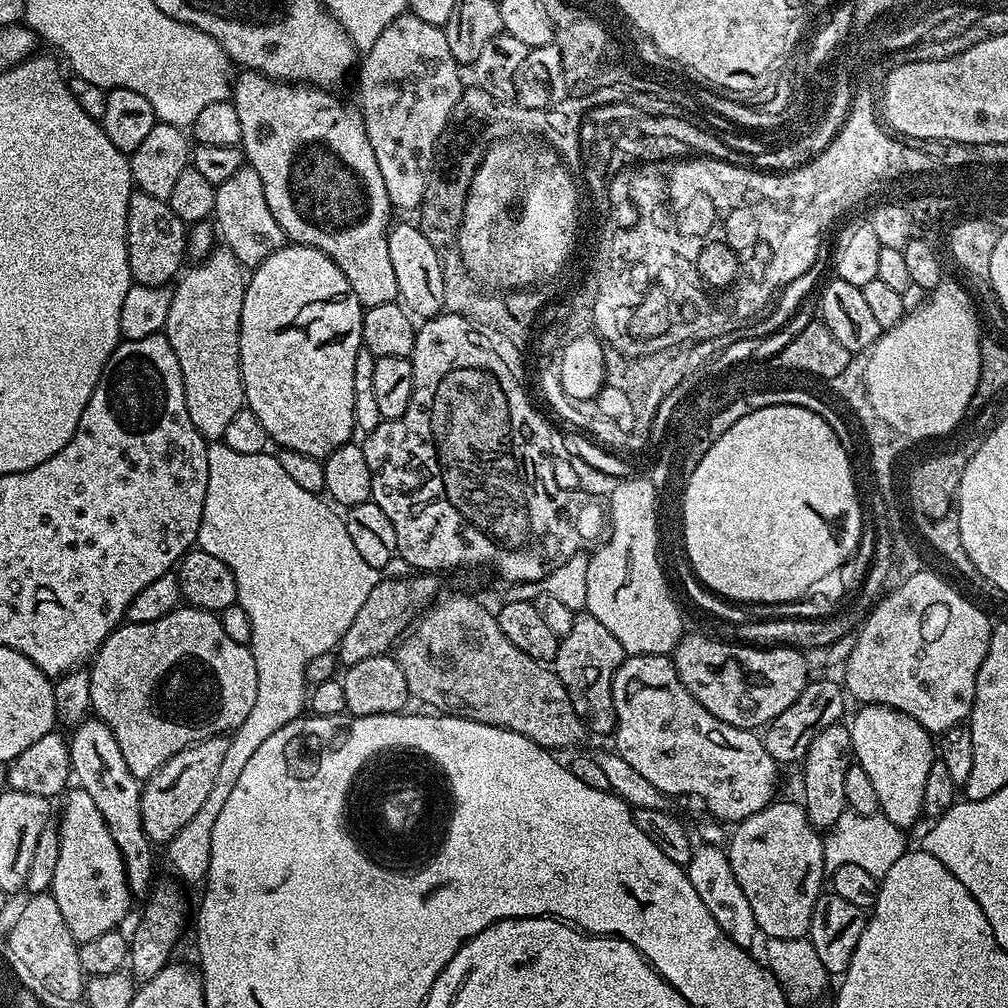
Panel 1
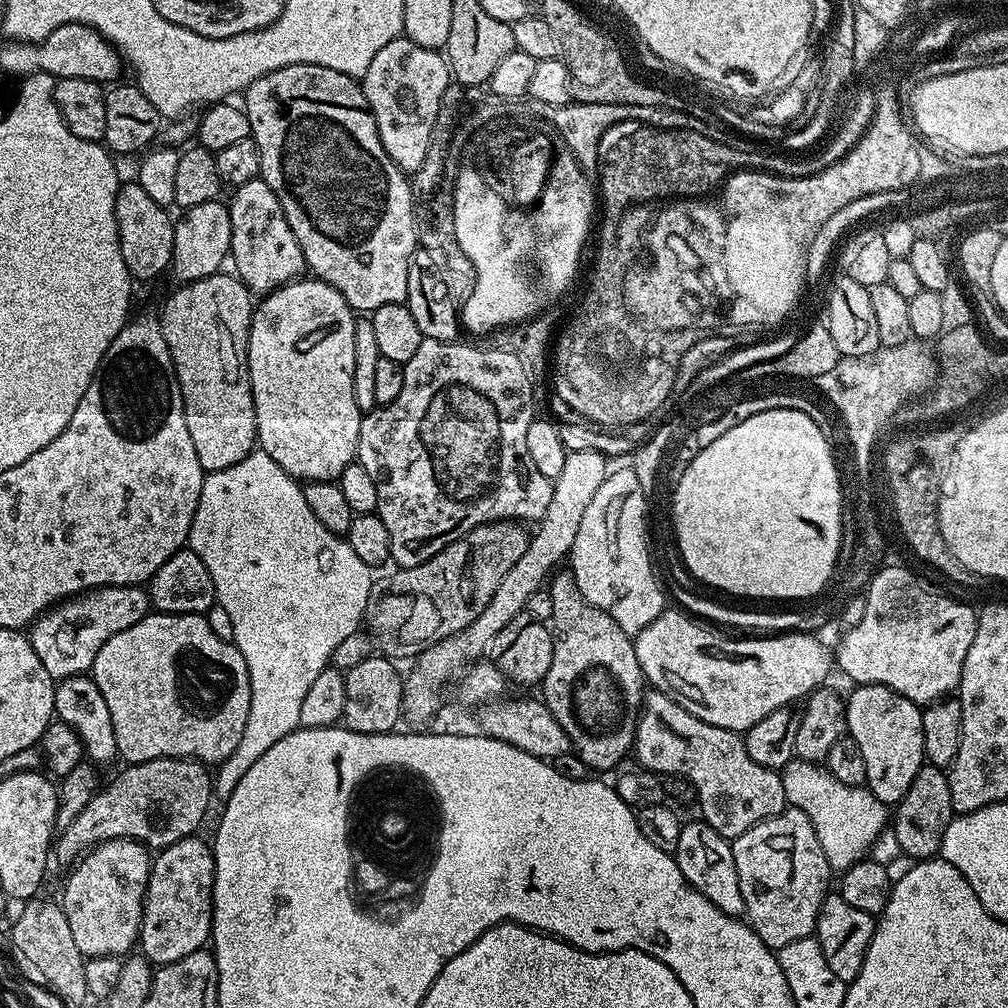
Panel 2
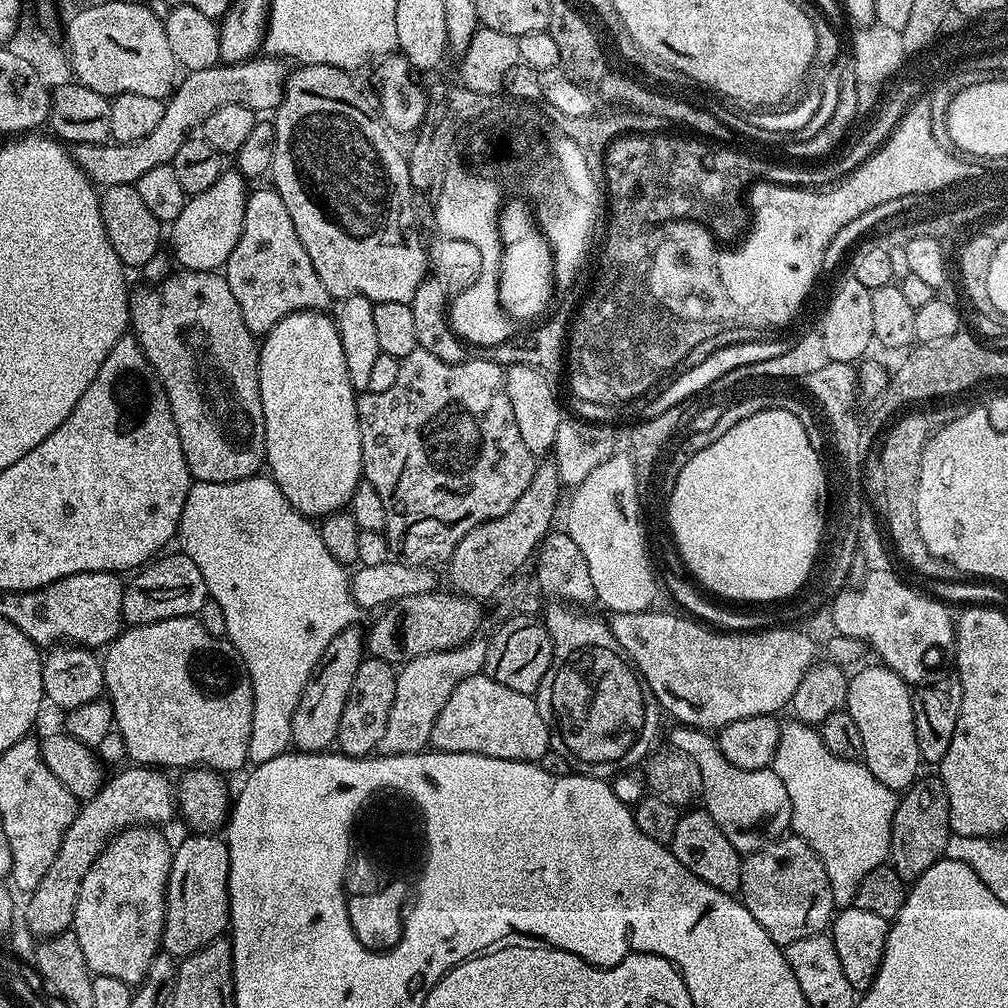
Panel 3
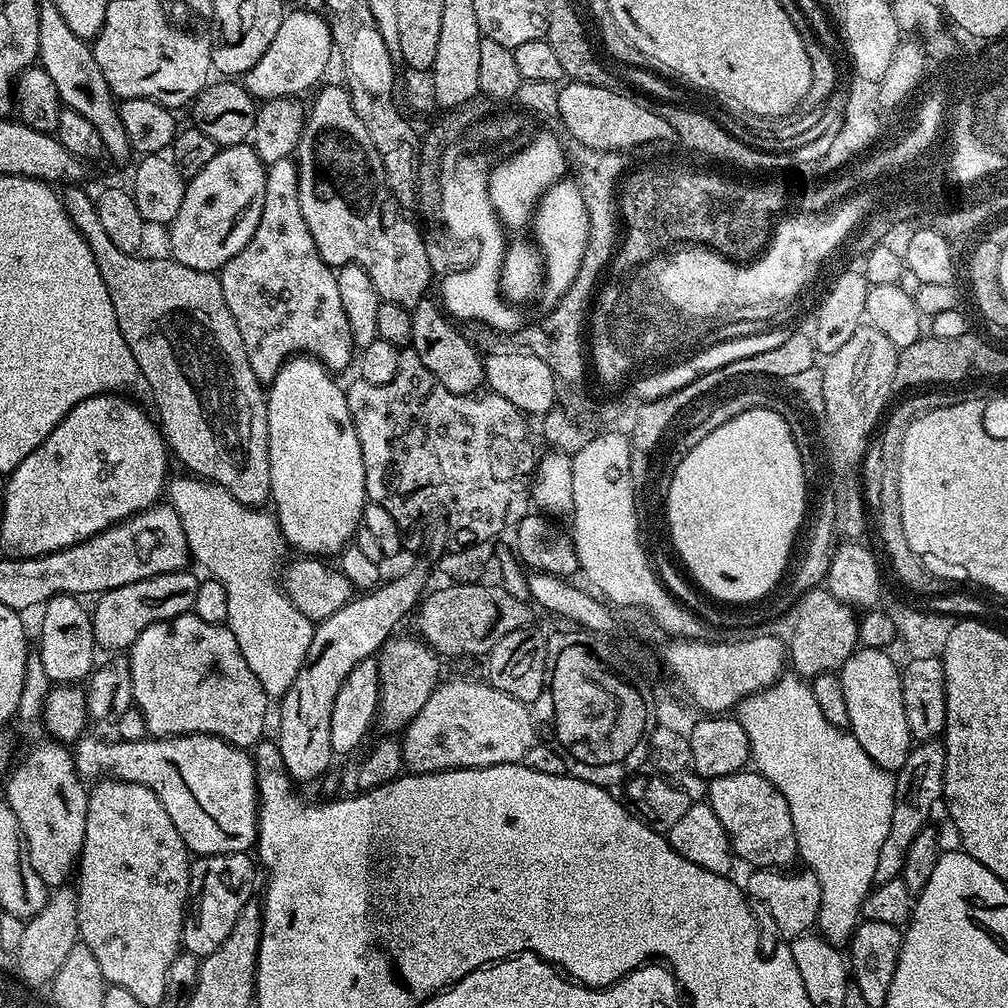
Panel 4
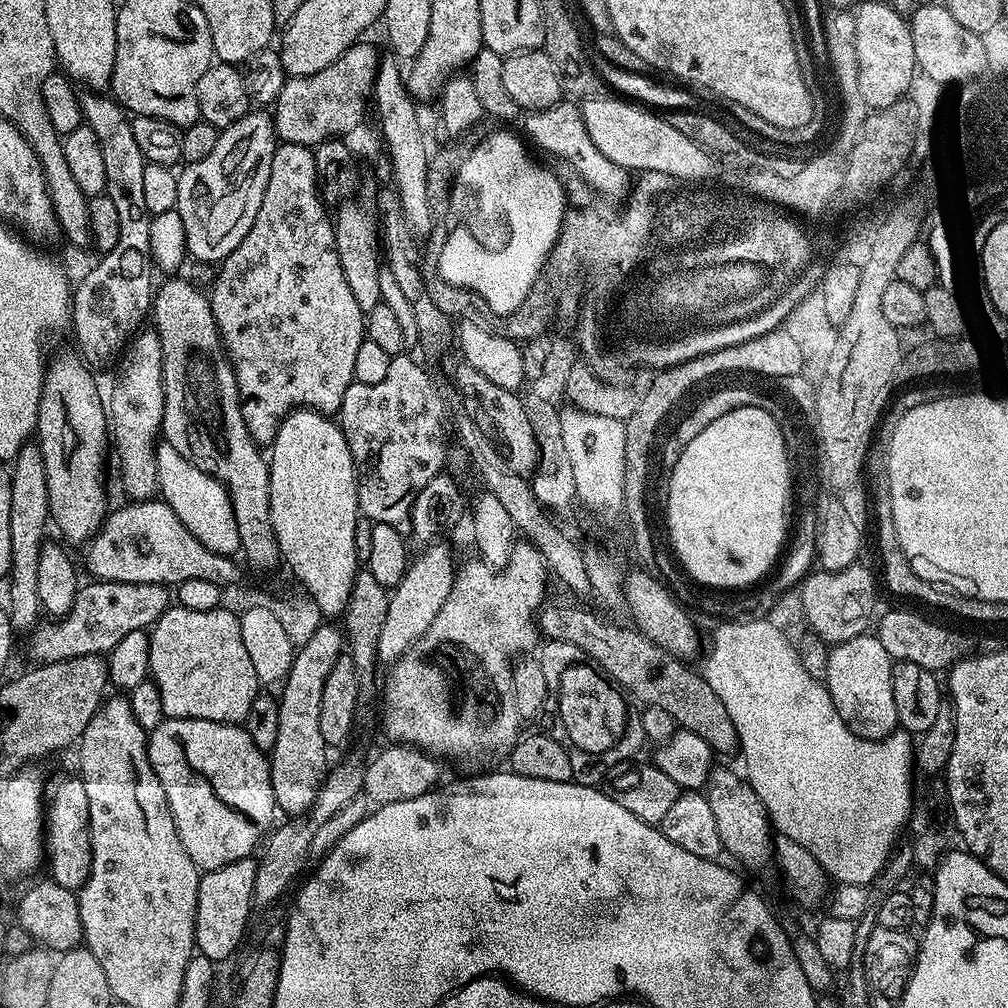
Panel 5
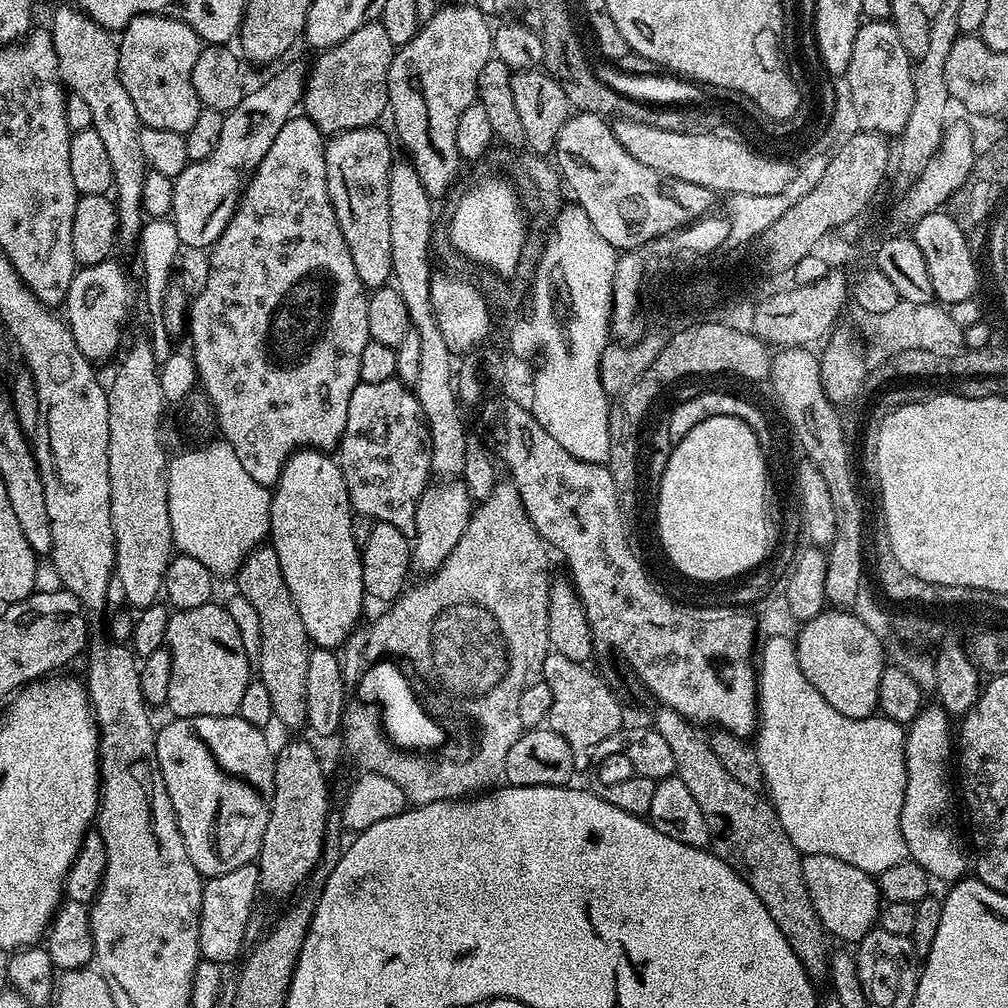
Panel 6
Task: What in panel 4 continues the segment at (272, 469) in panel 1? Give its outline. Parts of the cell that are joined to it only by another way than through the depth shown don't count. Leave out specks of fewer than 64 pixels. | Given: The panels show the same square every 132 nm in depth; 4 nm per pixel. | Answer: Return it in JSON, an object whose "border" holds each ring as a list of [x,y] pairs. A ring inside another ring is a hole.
{"border":[[[199,478],[187,479],[173,479],[166,492],[169,497],[172,495],[170,504],[181,519],[191,559],[204,564],[208,571],[205,573],[226,586],[226,626],[234,634],[246,666],[262,682],[262,690],[270,698],[284,696],[308,659],[314,624],[295,608],[277,577],[276,580],[272,577],[286,549],[280,522],[271,511],[247,508],[217,484]]]}

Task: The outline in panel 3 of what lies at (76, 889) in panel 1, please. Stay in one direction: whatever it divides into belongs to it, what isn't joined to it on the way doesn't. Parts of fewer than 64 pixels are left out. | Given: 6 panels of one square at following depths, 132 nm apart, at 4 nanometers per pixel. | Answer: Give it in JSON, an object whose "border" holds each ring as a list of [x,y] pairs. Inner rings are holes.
{"border":[[[137,826],[134,828],[125,828],[123,832],[113,836],[108,841],[108,845],[98,854],[94,866],[82,878],[82,890],[78,890],[78,906],[74,906],[74,918],[70,931],[78,938],[78,946],[82,946],[82,958],[86,958],[86,966],[92,972],[93,976],[105,976],[106,978],[119,978],[121,982],[130,985],[138,985],[144,981],[146,970],[150,962],[155,958],[157,952],[161,951],[162,930],[164,929],[164,890],[168,887],[168,875],[172,865],[173,845],[168,845],[168,840],[163,836],[161,829],[156,826]]]}

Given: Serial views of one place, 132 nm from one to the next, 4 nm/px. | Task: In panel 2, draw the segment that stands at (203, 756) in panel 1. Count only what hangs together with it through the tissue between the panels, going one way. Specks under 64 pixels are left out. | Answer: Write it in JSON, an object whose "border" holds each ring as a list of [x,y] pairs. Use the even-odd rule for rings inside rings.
{"border":[[[179,756],[128,764],[107,784],[55,839],[55,863],[75,865],[84,853],[107,840],[139,840],[152,850],[165,848],[184,836],[199,833],[208,803],[214,800],[214,776],[209,765]]]}

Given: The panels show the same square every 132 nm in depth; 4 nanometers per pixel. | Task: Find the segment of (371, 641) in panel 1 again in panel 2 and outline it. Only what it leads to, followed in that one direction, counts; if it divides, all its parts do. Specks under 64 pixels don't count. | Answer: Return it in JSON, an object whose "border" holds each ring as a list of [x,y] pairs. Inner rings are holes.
{"border":[[[493,520],[470,530],[462,538],[450,542],[428,560],[416,568],[397,567],[389,576],[373,579],[370,598],[366,598],[364,624],[375,647],[383,655],[397,661],[415,658],[420,652],[434,646],[438,641],[455,636],[463,628],[470,626],[494,597],[494,592],[502,583],[502,578],[513,569],[522,554],[526,553],[530,532],[523,523],[514,520]]]}

